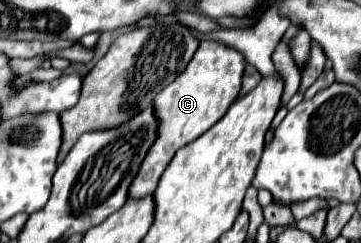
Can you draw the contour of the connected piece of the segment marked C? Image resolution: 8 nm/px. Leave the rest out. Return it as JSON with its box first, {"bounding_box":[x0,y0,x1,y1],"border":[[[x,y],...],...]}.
{"bounding_box":[128,40,244,200],"border":[[[214,40],[200,42],[186,70],[172,84],[162,88],[162,92],[158,92],[154,98],[154,118],[158,120],[158,132],[152,148],[148,150],[138,170],[138,176],[130,186],[128,192],[130,200],[140,200],[142,196],[152,194],[176,150],[202,136],[226,114],[226,110],[238,98],[242,72],[244,72],[244,56],[238,50]]]}

